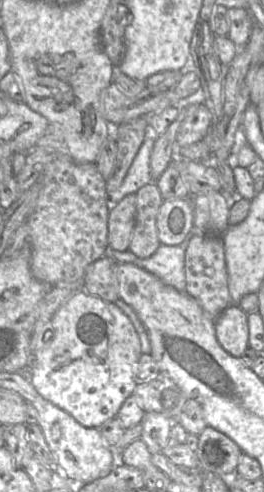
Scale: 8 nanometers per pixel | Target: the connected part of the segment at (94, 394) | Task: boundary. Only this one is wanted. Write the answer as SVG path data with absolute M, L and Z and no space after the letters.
M84 290L75 293L55 312L51 325L53 337L37 350L29 381L44 399L67 412L79 424L86 428L99 428L116 417L137 385L136 367L142 355L139 336L130 319L115 303Z

